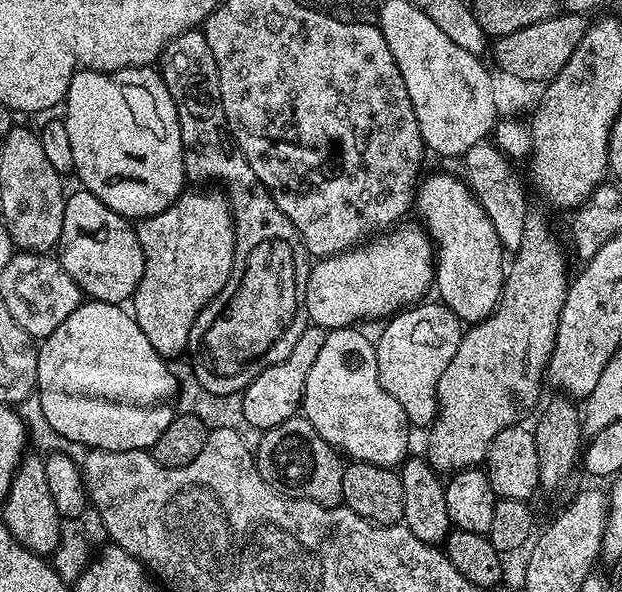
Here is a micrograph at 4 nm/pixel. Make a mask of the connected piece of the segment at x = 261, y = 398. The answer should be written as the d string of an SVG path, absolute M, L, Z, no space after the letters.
M308 324L297 339L297 345L281 364L273 364L265 368L241 392L245 420L257 431L272 430L277 424L285 424L285 420L296 417L300 413L305 392L305 379L309 377L309 368L317 360L317 355L325 344L327 331L324 326Z

